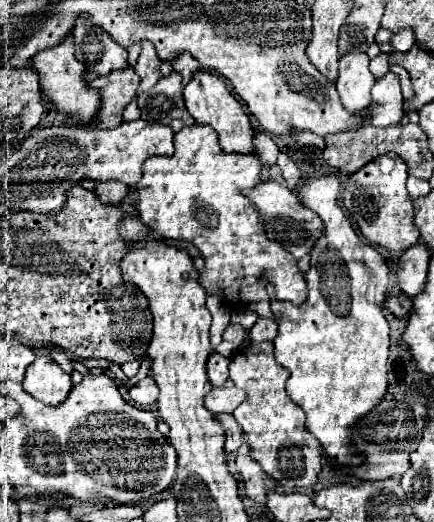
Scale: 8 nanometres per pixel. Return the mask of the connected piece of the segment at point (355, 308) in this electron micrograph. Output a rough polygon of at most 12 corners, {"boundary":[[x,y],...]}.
{"boundary":[[300,178],[324,222],[304,304],[266,292],[276,362],[324,456],[384,396],[388,262]]}

